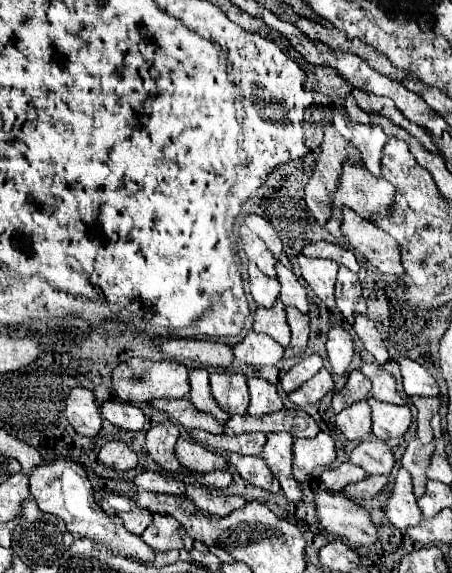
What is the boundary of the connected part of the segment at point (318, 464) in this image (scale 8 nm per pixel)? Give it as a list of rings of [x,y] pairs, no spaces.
[[[321,432],[317,438],[311,440],[295,440],[295,462],[293,462],[293,474],[299,482],[309,482],[311,472],[317,468],[327,468],[335,462],[335,444],[333,438],[327,432]]]

